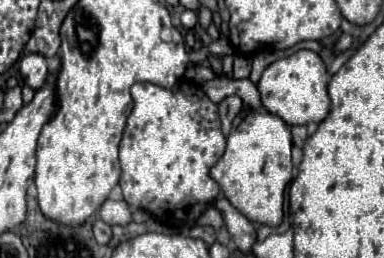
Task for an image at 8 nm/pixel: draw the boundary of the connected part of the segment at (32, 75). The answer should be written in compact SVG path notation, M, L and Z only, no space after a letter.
M30 53L24 55L20 61L20 75L26 81L28 87L32 89L40 89L48 77L48 69L46 69L46 59L40 53Z

